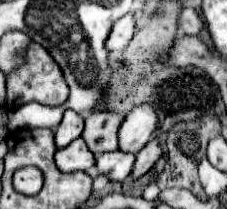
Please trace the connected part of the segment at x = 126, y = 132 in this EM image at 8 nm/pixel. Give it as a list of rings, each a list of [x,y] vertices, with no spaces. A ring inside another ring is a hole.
[[[136,106],[124,118],[118,130],[118,146],[122,152],[138,154],[156,130],[156,112],[150,106]]]

